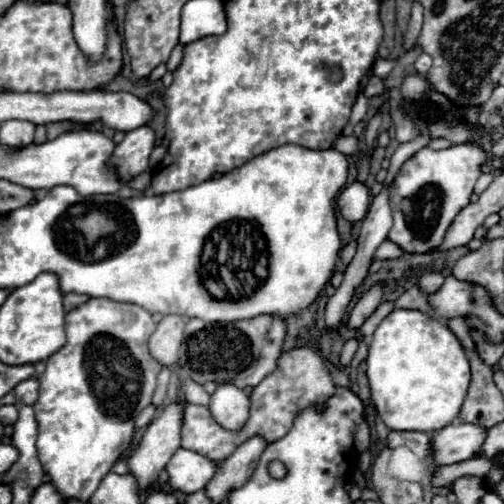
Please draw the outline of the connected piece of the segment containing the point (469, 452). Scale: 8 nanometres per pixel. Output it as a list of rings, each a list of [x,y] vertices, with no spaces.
[[[447,425],[441,431],[435,431],[431,437],[431,461],[435,465],[451,465],[479,455],[481,445],[485,443],[487,429],[477,425]]]

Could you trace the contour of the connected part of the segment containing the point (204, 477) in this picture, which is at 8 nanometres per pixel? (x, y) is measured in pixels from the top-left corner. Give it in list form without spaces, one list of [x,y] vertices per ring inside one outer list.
[[[177,449],[171,461],[167,463],[169,485],[175,491],[191,495],[207,485],[207,481],[215,475],[215,469],[217,463],[199,455],[197,451]]]

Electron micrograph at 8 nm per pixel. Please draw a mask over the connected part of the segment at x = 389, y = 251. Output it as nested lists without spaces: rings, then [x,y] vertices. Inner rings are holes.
[[[387,239],[375,251],[374,259],[395,259],[395,257],[401,257],[401,255],[405,255],[405,251]]]

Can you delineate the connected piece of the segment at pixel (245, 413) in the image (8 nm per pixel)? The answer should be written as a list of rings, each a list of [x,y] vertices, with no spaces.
[[[221,383],[211,395],[209,411],[221,427],[237,431],[249,419],[249,397],[233,383]]]

